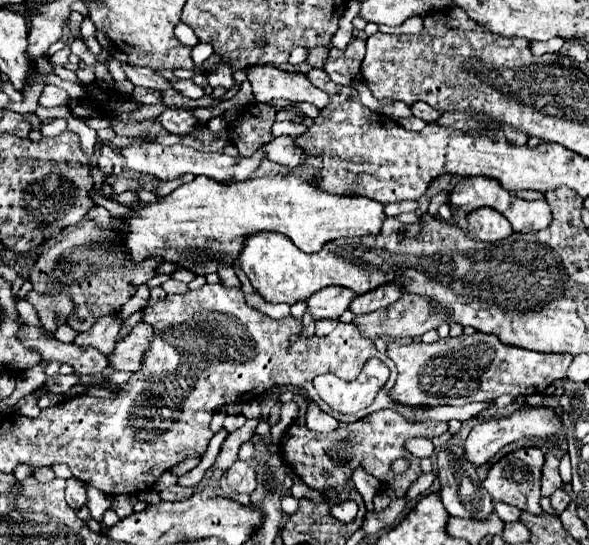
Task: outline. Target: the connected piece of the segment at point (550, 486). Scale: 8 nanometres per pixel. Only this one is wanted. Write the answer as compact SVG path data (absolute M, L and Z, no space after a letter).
M551 452L545 454L545 464L541 472L543 472L541 474L541 492L543 496L551 496L563 484L559 476L559 460Z

